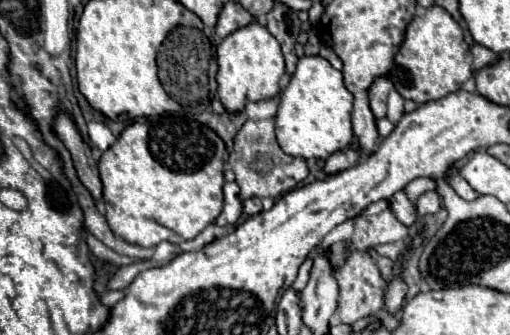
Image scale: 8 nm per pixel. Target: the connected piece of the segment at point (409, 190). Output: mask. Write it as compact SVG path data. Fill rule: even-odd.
M418 177L411 181L404 190L406 190L406 196L412 200L412 204L416 207L416 201L418 197L424 193L427 189L435 189L436 183L431 178Z

